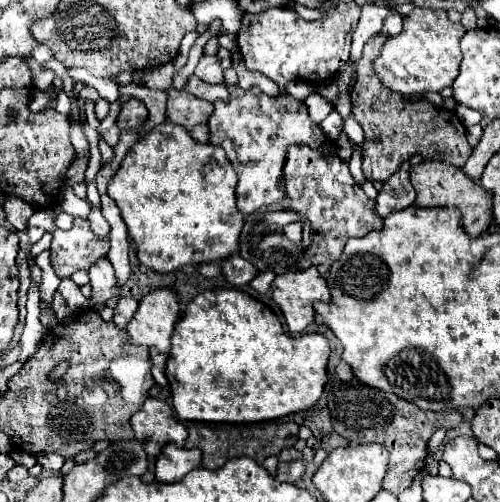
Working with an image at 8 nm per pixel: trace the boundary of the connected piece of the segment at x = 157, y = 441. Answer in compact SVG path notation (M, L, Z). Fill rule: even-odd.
M147 398L139 412L131 418L131 428L135 432L135 440L143 444L147 456L155 458L161 452L161 446L173 442L183 446L187 438L185 426L175 418L173 410L163 400Z

